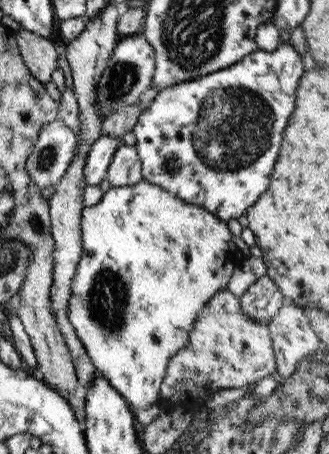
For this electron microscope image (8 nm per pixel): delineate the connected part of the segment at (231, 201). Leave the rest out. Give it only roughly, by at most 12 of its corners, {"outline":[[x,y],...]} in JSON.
{"outline":[[289,42],[159,91],[143,181],[219,221],[269,186],[303,74]]}

